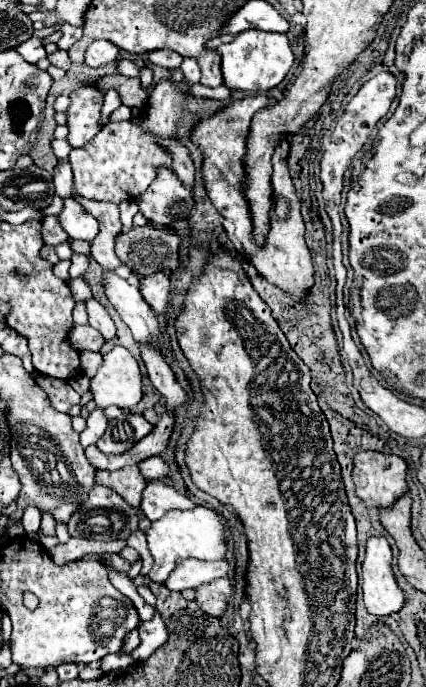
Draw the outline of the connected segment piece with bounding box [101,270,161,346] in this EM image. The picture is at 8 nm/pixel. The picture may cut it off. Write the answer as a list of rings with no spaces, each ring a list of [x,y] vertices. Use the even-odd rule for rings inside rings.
[[[103,272],[101,278],[103,292],[111,306],[117,310],[121,320],[131,328],[131,334],[137,342],[159,344],[159,322],[149,304],[143,300],[137,286],[131,286],[127,280],[119,278],[115,272]]]

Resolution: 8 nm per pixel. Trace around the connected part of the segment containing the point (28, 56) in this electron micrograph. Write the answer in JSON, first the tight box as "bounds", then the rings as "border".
{"bounds":[15,38,47,64],"border":[[[29,38],[27,42],[23,42],[23,44],[19,44],[17,48],[15,48],[29,64],[37,64],[41,58],[45,58],[47,56],[47,52],[45,52],[45,48],[43,48],[43,44],[41,44],[41,40],[39,38]]]}

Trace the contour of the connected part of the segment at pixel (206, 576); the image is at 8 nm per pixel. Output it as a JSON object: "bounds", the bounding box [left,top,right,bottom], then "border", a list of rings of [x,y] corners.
{"bounds":[165,558,229,590],"border":[[[187,558],[175,566],[171,576],[167,578],[165,586],[169,590],[185,590],[185,588],[195,588],[199,584],[211,582],[215,578],[227,576],[229,566],[227,562],[203,562],[197,558]]]}

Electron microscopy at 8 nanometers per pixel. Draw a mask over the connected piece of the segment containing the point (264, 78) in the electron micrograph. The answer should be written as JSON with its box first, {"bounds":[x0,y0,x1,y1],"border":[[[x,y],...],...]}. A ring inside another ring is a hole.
{"bounds":[217,30,295,92],"border":[[[245,30],[237,34],[233,42],[221,44],[217,52],[221,56],[223,84],[231,90],[243,92],[265,92],[275,88],[287,76],[295,58],[287,34],[271,34],[263,30]]]}

